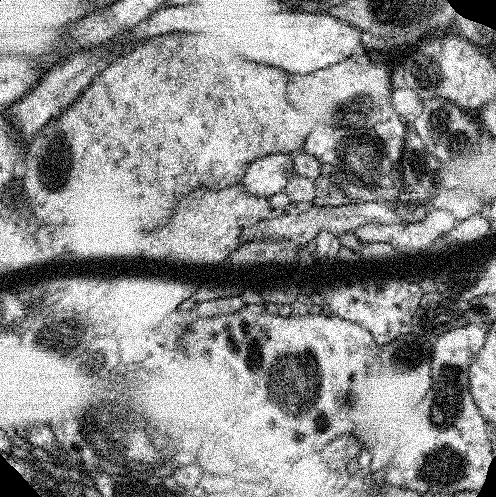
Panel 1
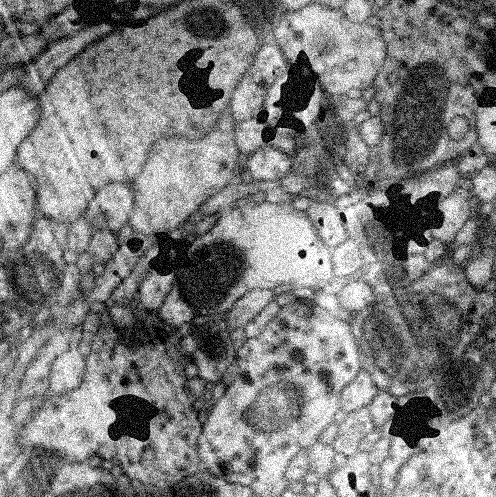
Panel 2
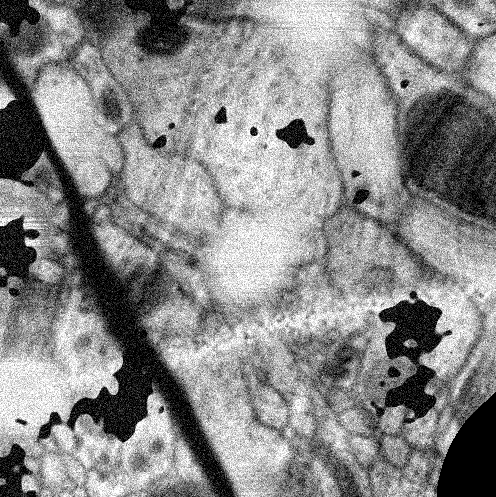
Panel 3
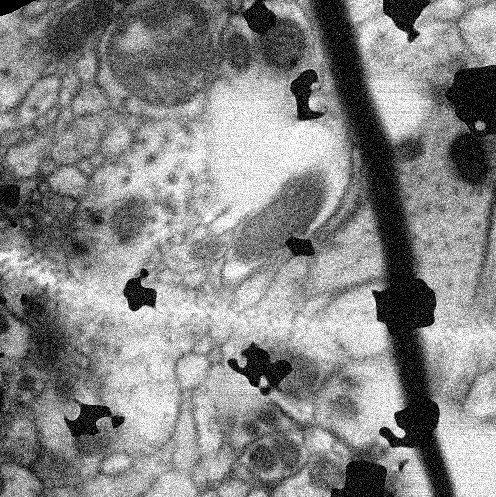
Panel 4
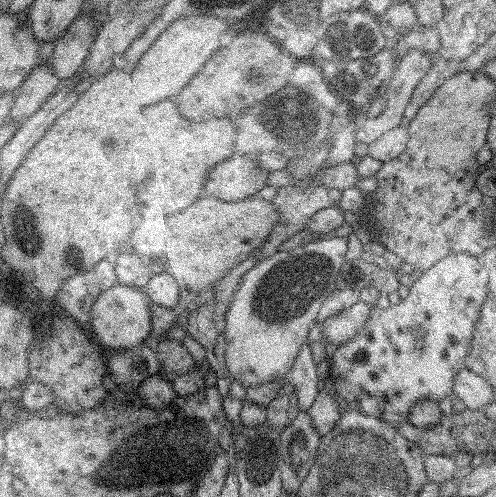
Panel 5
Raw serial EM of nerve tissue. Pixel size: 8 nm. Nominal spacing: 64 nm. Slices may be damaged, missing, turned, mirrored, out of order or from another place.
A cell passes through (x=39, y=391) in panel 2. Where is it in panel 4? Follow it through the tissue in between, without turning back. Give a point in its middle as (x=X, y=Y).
(x=209, y=431)

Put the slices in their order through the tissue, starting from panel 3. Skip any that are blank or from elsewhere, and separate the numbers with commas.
3, 2, 1, 4, 5

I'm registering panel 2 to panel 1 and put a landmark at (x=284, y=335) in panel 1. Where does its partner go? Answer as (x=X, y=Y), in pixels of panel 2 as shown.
(x=248, y=387)

